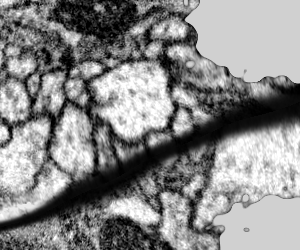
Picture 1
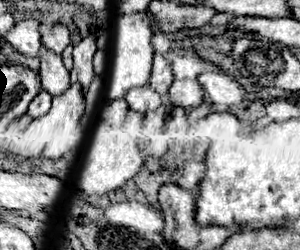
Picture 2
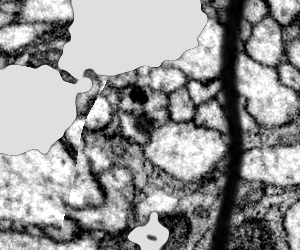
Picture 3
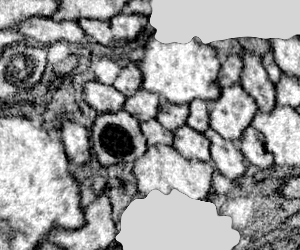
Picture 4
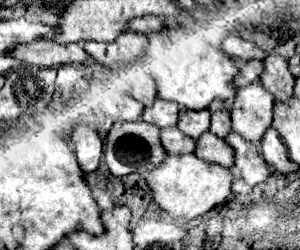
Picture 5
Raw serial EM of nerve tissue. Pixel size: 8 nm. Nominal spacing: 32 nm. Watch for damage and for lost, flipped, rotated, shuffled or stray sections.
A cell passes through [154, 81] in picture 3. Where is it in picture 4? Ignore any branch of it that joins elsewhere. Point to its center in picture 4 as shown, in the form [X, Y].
[144, 106]

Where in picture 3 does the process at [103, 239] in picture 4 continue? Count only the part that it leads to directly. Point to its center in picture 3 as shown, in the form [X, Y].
[120, 187]

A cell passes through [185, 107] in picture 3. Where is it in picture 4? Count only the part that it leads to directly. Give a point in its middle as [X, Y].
[156, 135]

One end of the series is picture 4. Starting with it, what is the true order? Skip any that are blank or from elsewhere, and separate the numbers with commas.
4, 5, 1, 2, 3

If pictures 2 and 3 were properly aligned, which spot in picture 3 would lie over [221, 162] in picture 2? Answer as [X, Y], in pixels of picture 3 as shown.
[65, 172]

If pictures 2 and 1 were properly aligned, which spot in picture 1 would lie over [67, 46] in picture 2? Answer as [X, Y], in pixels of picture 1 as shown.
[37, 71]

